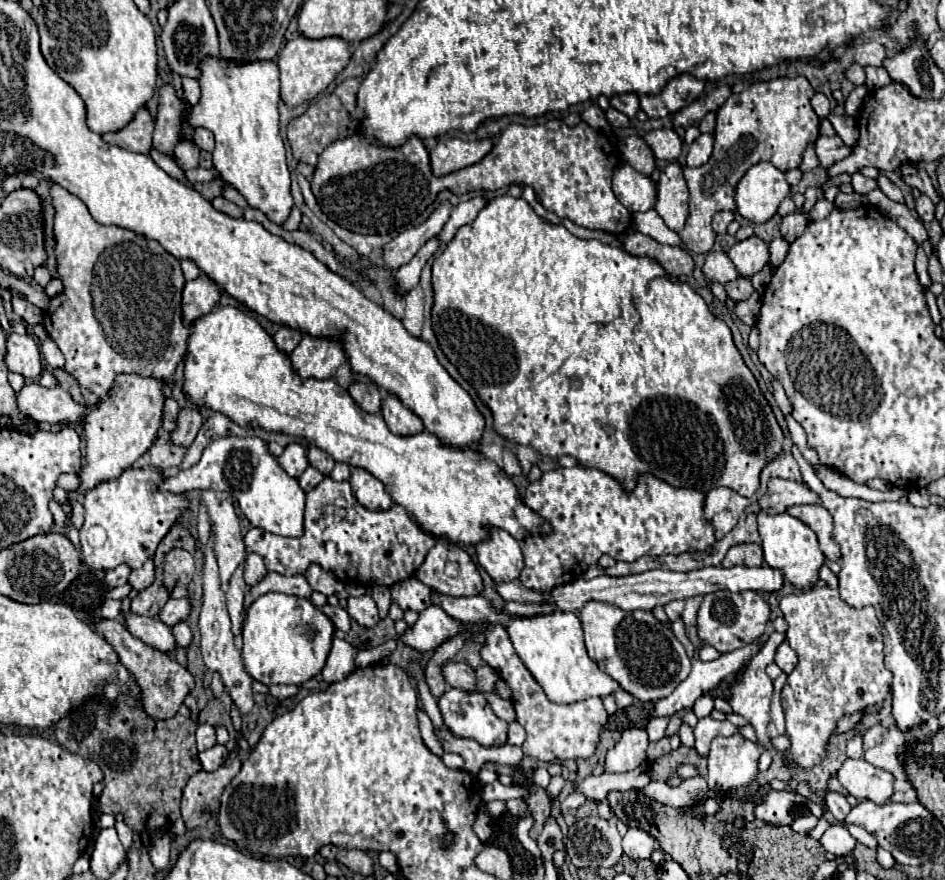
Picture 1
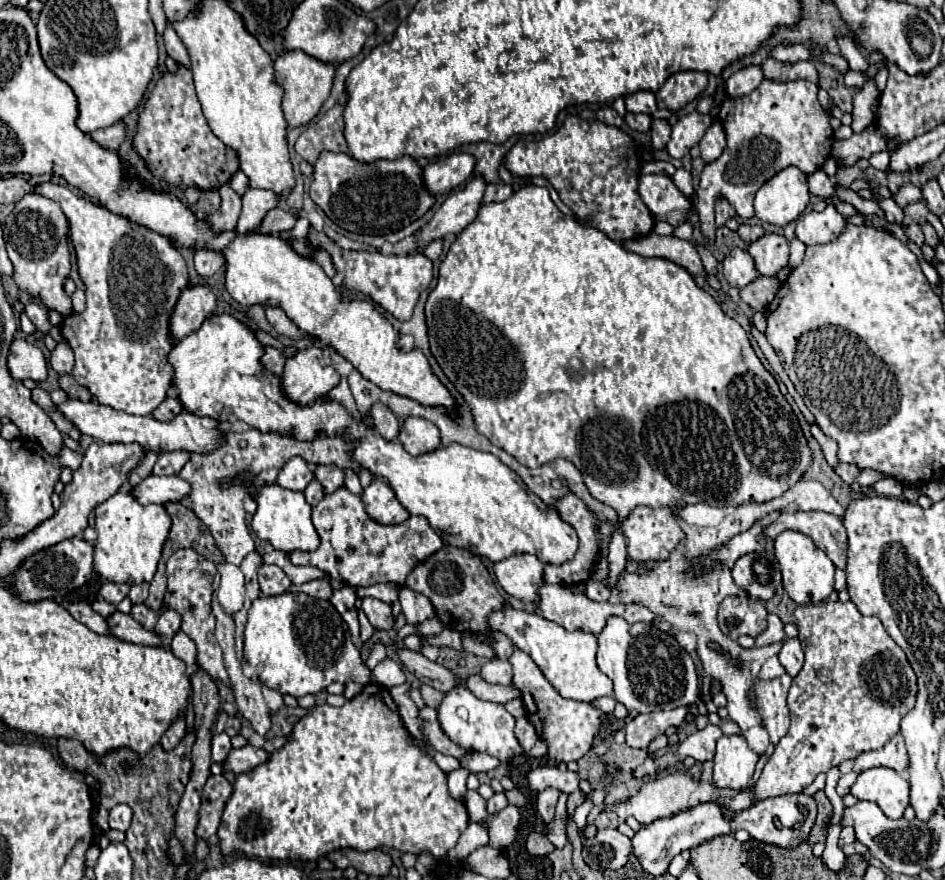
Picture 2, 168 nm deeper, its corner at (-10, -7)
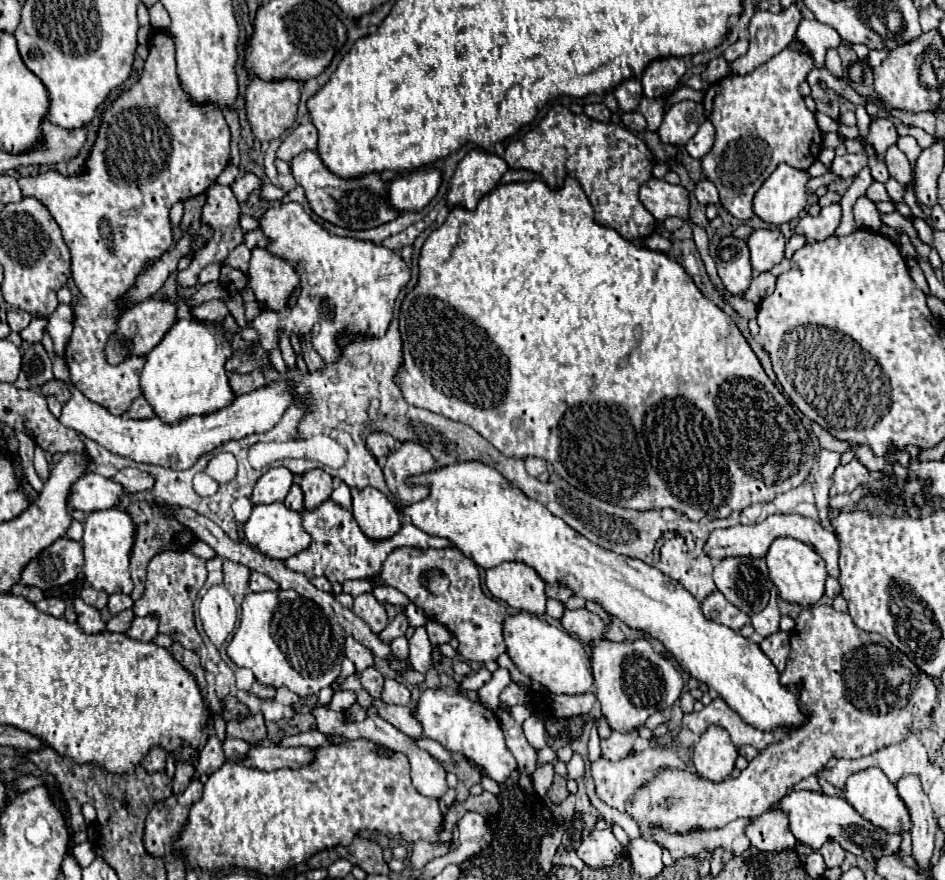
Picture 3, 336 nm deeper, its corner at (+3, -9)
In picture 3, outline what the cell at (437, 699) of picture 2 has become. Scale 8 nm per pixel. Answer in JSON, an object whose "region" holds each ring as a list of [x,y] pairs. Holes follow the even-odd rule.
{"region":[[[385,680],[381,698],[385,700],[385,704],[403,704],[405,706],[411,702],[411,692],[405,684],[401,684],[397,680]]]}

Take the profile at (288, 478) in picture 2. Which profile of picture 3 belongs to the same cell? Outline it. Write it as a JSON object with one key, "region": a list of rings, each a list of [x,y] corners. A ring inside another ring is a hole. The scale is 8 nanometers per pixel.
{"region":[[[269,468],[255,484],[251,504],[273,504],[283,502],[293,484],[293,474],[287,468]]]}

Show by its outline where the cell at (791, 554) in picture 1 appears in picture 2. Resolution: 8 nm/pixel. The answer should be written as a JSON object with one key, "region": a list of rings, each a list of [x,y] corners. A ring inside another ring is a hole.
{"region":[[[784,530],[774,540],[776,558],[782,572],[782,584],[796,604],[820,604],[834,590],[834,564],[818,546],[798,530]]]}

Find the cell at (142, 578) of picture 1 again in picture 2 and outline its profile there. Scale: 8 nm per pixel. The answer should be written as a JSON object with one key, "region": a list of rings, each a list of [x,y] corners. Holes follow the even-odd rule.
{"region":[[[148,582],[132,584],[130,594],[128,594],[128,598],[132,600],[132,604],[142,604],[142,602],[148,598],[148,588],[150,588],[150,584],[148,584]]]}

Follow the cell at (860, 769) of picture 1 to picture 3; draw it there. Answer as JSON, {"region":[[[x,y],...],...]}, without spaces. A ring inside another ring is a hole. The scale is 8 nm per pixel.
{"region":[[[865,768],[849,776],[845,798],[865,820],[869,820],[873,826],[887,830],[889,834],[899,834],[911,828],[911,818],[909,818],[909,810],[905,802],[901,800],[897,788],[887,780],[887,776],[879,768]]]}

